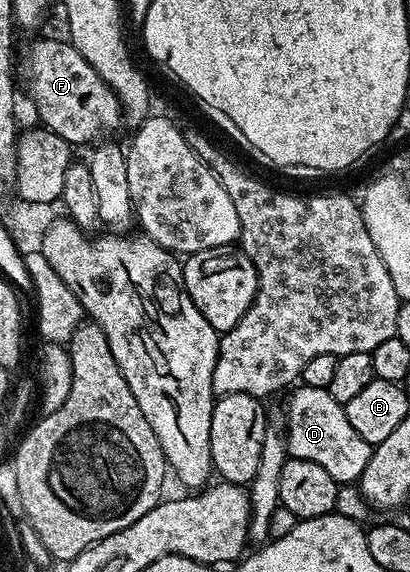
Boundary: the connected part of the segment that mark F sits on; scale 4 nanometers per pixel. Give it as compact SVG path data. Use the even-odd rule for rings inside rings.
M34 39L26 51L26 72L20 79L26 82L26 91L34 102L34 111L43 128L68 141L71 145L101 140L109 131L123 126L122 106L116 93L84 61L74 44L62 39Z

